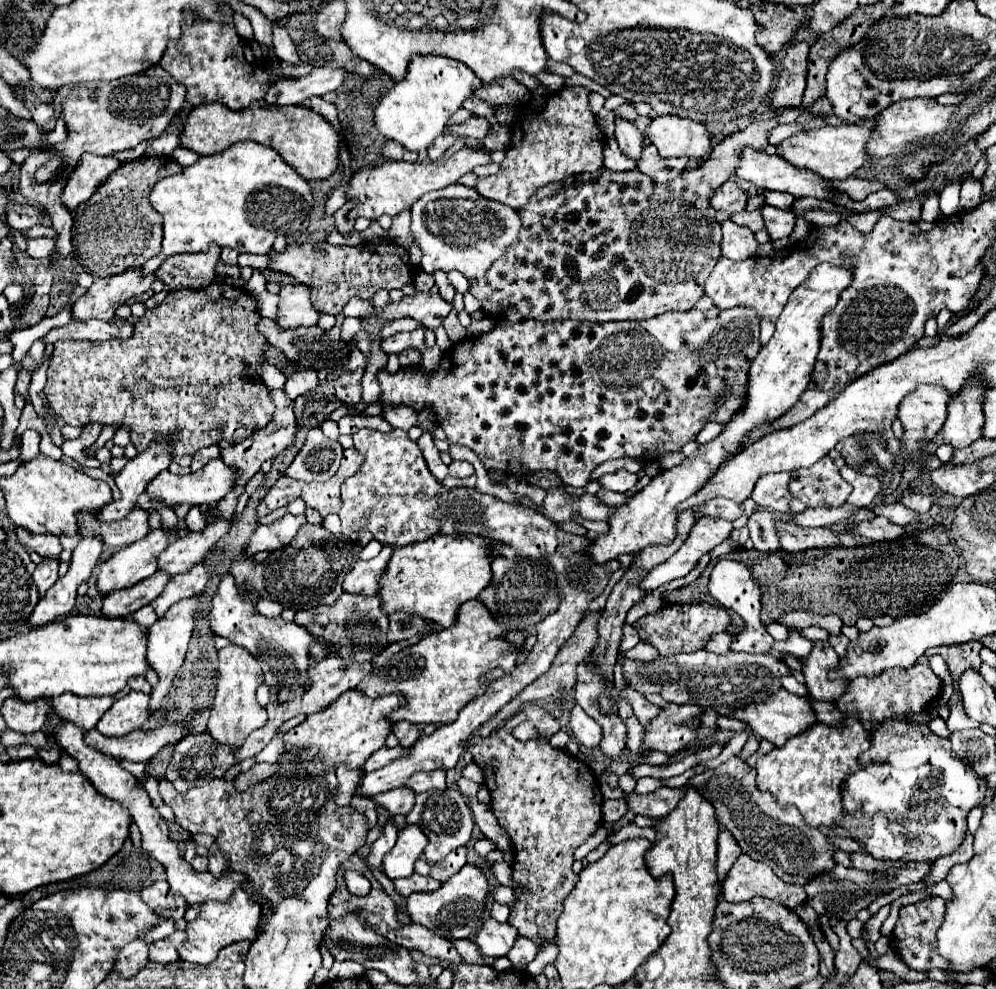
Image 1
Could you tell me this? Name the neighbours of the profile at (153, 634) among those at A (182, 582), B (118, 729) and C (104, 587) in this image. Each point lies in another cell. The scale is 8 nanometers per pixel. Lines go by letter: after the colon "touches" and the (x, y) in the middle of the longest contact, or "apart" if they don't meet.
A: touches (176, 602)
B: touches (148, 706)
C: apart

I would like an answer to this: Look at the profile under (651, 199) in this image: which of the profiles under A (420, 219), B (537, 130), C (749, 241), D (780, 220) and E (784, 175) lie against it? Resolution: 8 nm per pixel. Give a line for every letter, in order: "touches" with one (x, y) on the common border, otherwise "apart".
A: touches (505, 251)
B: touches (558, 180)
C: touches (721, 239)
D: apart
E: touches (740, 154)

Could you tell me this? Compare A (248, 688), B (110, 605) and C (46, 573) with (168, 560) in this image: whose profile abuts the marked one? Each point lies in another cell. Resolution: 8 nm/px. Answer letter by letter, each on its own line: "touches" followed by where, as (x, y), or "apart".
A: apart
B: touches (164, 571)
C: apart

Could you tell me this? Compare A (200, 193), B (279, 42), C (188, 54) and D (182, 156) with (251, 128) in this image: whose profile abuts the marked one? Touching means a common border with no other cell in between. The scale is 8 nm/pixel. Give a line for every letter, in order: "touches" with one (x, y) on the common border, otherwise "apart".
A: touches (264, 145)
B: apart
C: touches (226, 106)
D: touches (190, 150)

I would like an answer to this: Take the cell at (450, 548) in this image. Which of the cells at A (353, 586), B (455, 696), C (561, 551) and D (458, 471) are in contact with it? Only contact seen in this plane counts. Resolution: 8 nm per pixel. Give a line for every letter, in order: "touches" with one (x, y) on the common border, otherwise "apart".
A: touches (382, 571)
B: touches (456, 614)
C: touches (445, 535)
D: apart

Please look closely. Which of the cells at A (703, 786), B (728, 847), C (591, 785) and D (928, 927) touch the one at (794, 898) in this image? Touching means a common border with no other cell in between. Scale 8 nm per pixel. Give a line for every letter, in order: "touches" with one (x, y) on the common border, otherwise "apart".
A: touches (772, 870)
B: touches (730, 868)
C: apart
D: apart

